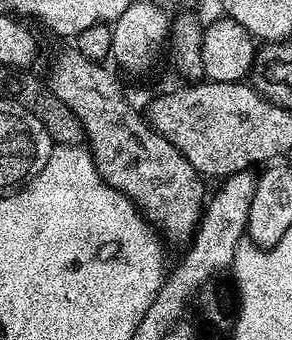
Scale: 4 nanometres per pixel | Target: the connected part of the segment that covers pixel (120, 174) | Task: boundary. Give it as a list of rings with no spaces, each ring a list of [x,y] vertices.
[[[69,50],[50,74],[49,91],[78,119],[85,147],[103,184],[129,200],[142,219],[155,229],[158,227],[168,239],[189,241],[204,211],[203,177],[198,175],[195,165],[189,164],[164,139],[152,146],[142,146],[140,156],[134,156],[134,142],[118,120],[118,110],[124,108],[128,96],[122,93],[121,82],[106,67],[105,63],[89,61],[77,51]]]

